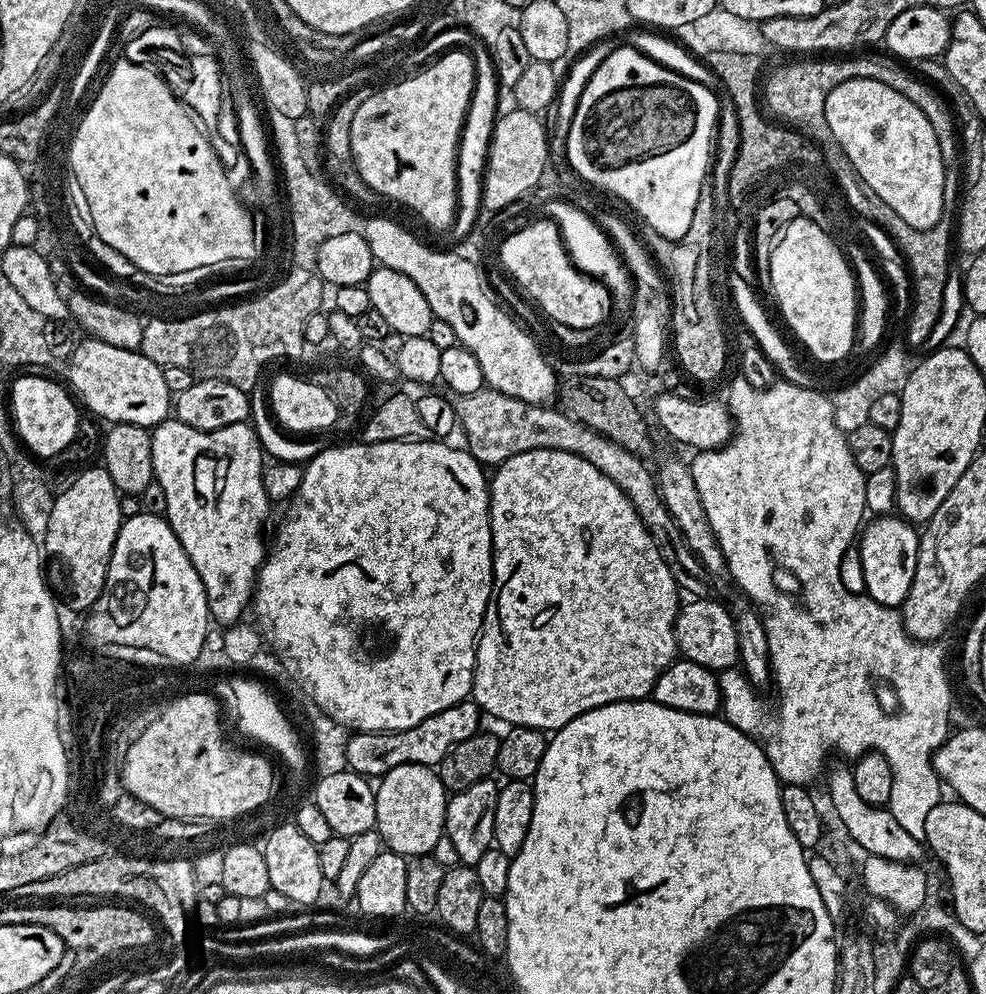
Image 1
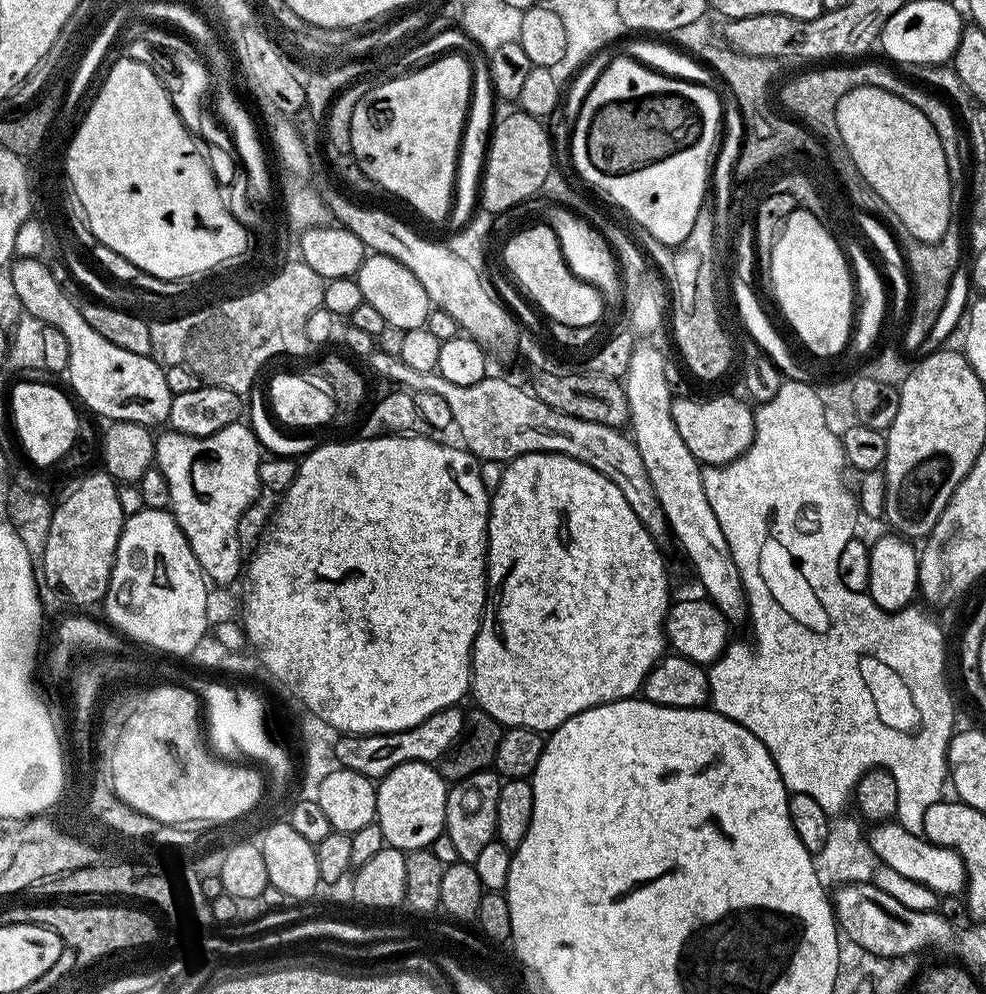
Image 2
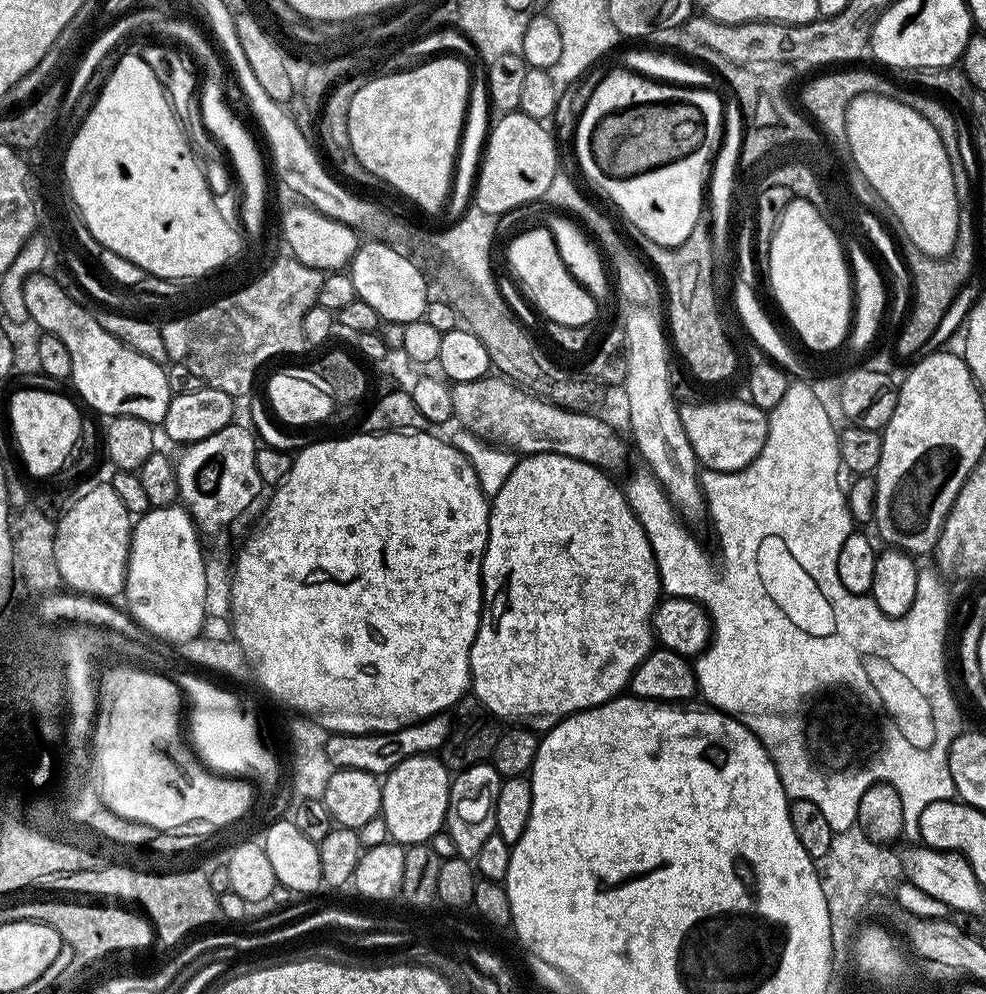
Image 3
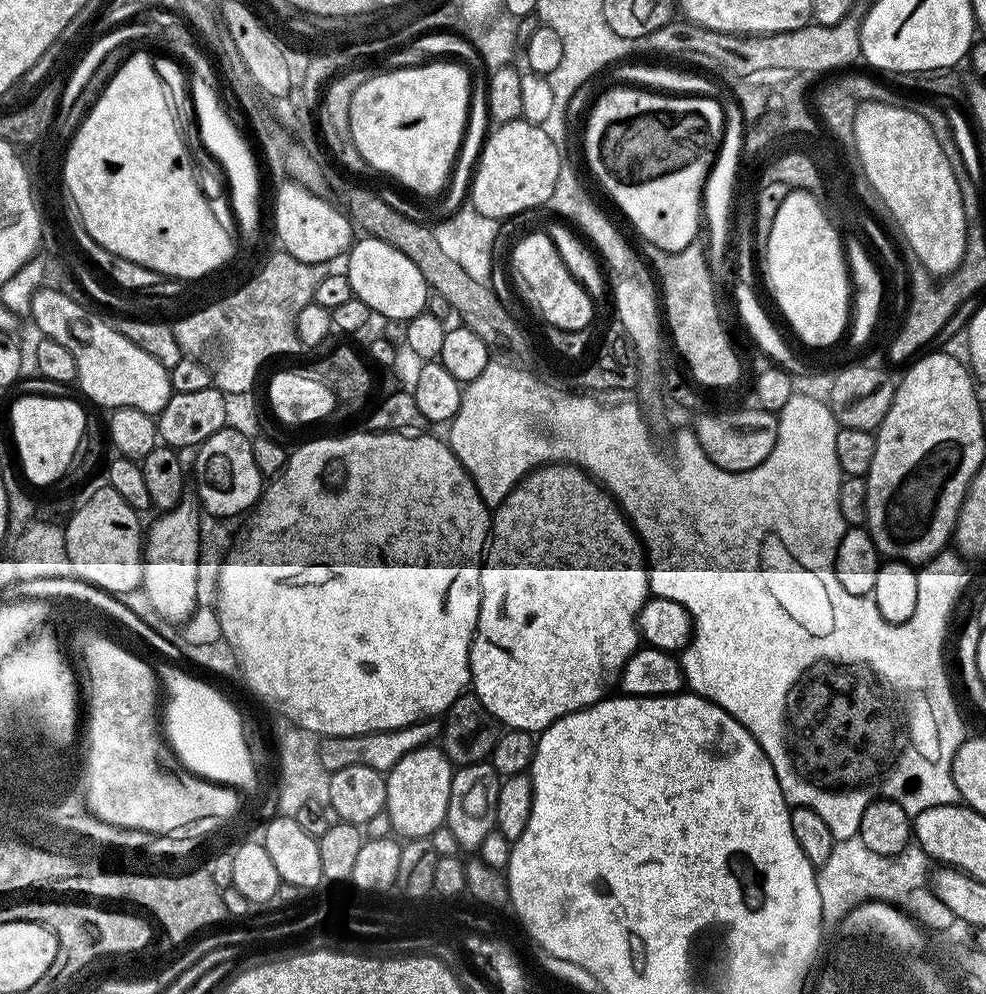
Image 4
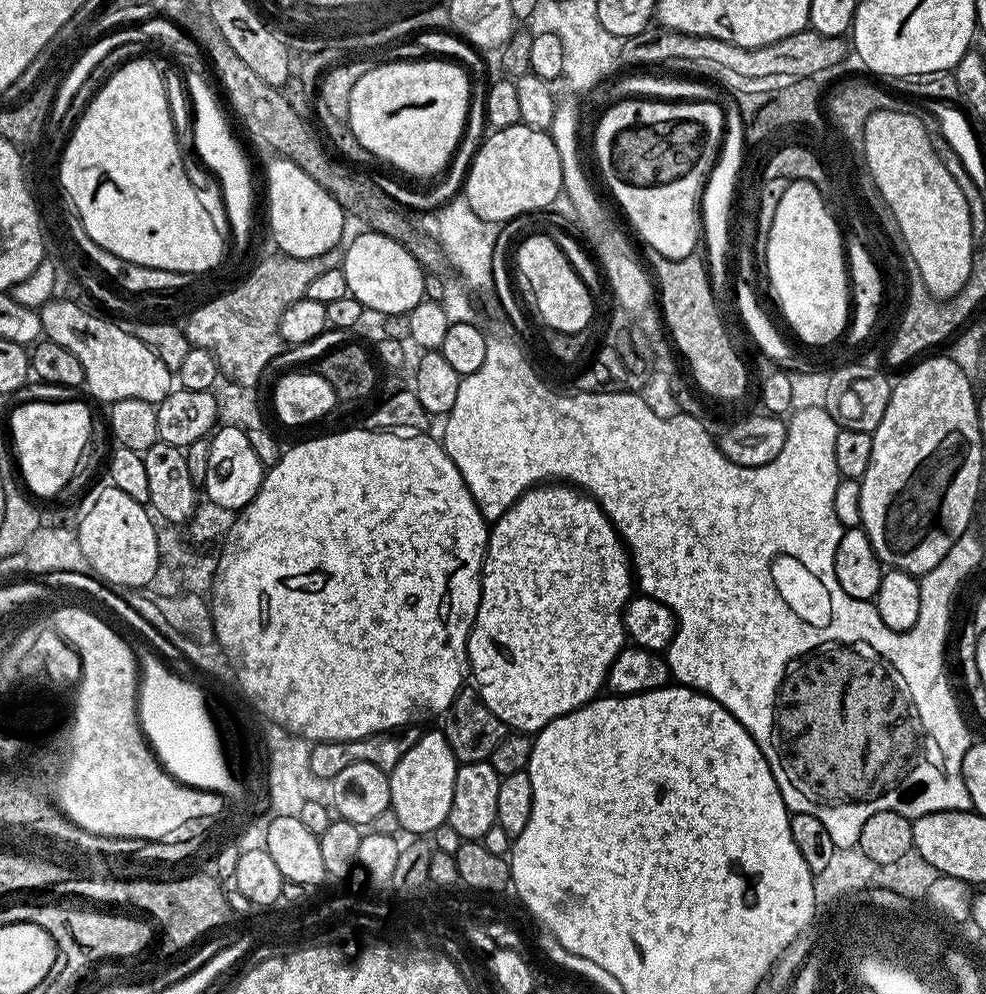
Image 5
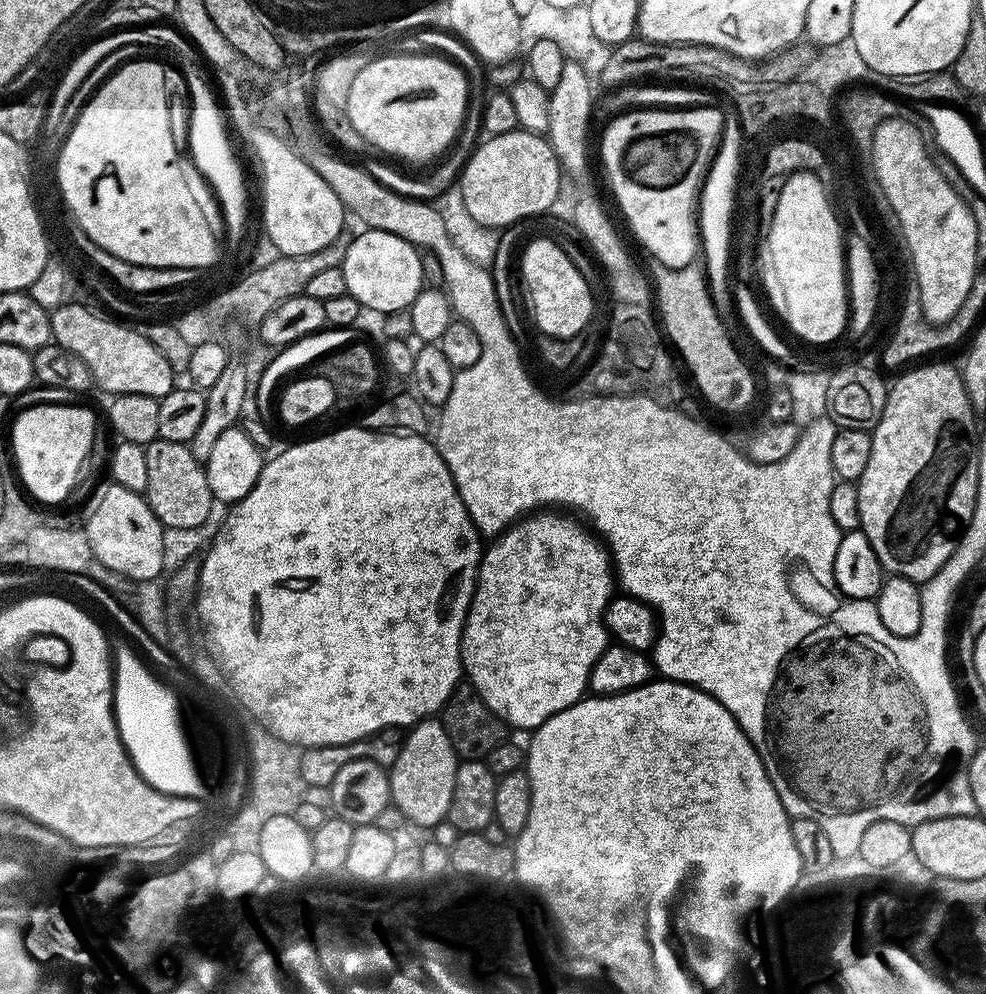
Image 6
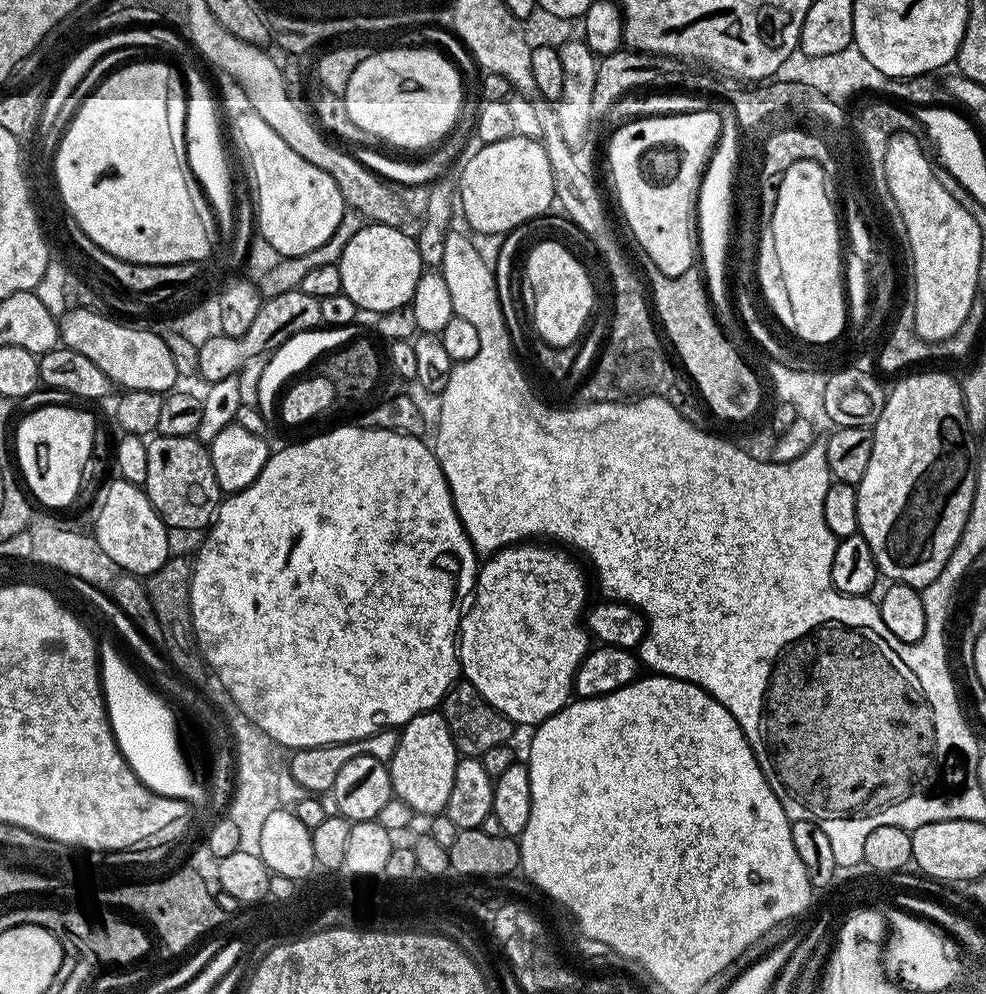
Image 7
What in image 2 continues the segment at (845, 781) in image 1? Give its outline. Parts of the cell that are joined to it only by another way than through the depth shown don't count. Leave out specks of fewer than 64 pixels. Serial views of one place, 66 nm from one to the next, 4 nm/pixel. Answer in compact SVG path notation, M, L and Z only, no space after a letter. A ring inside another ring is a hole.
M885 822L874 824L867 829L868 844L874 850L877 861L883 867L894 870L902 878L913 879L914 882L928 887L940 898L956 896L965 891L968 875L964 863L958 853L952 848L943 848L940 844L933 844L923 835L906 830L903 823Z

